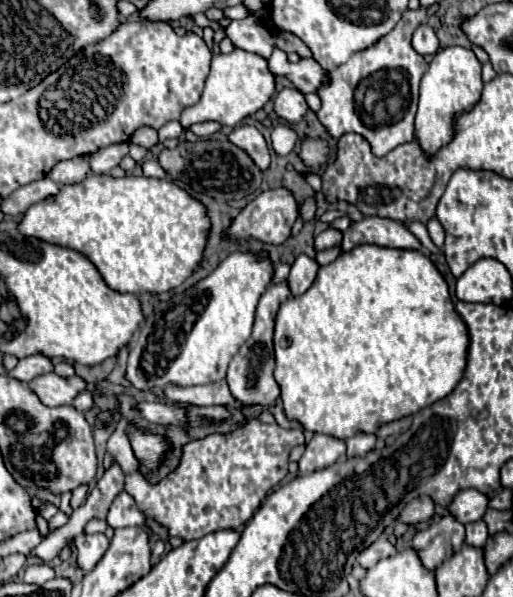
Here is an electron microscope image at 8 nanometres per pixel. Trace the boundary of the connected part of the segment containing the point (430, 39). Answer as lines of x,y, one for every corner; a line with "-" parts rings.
422,23
414,35
412,35
412,47
416,53
420,55
428,55
428,53
436,53
438,51
438,37
434,33
434,29
426,23

